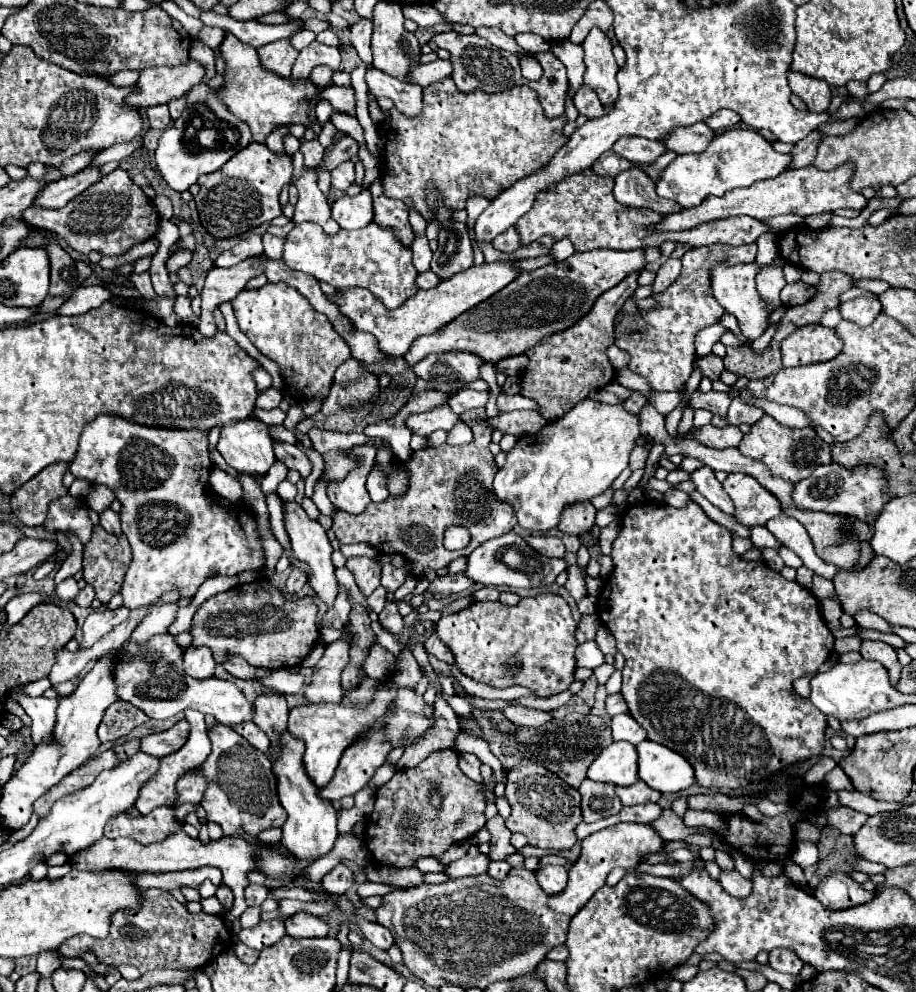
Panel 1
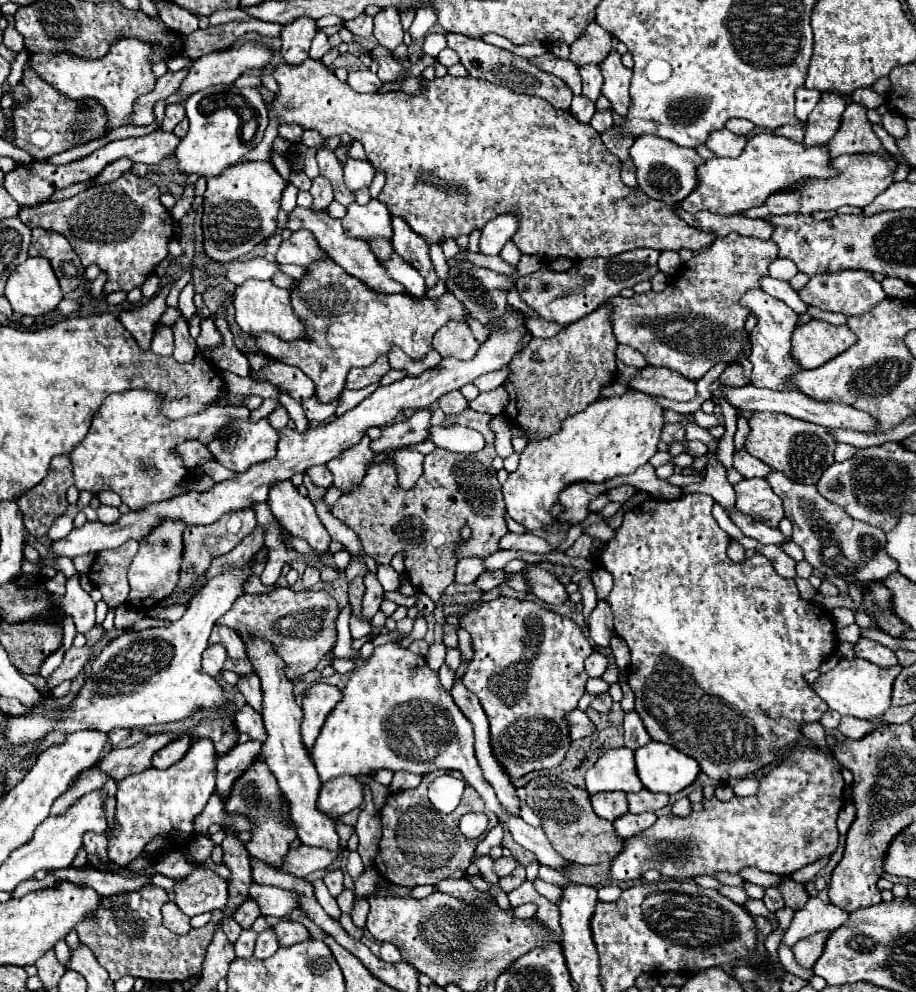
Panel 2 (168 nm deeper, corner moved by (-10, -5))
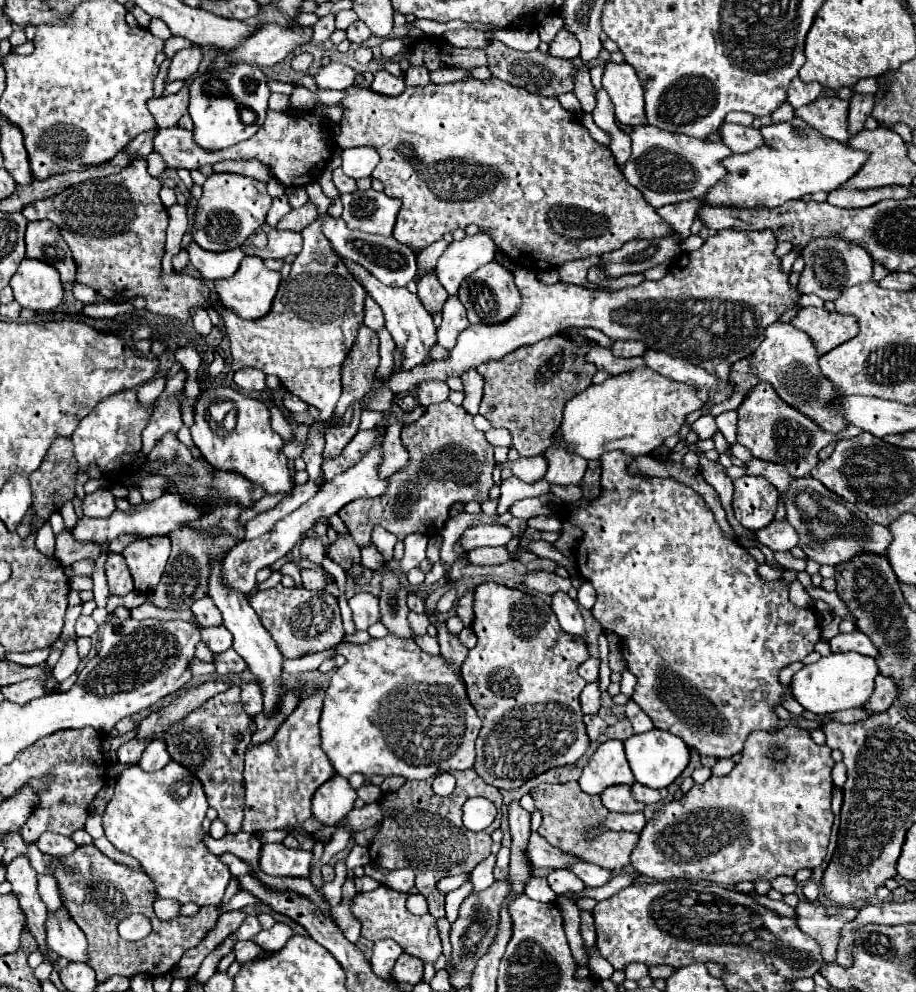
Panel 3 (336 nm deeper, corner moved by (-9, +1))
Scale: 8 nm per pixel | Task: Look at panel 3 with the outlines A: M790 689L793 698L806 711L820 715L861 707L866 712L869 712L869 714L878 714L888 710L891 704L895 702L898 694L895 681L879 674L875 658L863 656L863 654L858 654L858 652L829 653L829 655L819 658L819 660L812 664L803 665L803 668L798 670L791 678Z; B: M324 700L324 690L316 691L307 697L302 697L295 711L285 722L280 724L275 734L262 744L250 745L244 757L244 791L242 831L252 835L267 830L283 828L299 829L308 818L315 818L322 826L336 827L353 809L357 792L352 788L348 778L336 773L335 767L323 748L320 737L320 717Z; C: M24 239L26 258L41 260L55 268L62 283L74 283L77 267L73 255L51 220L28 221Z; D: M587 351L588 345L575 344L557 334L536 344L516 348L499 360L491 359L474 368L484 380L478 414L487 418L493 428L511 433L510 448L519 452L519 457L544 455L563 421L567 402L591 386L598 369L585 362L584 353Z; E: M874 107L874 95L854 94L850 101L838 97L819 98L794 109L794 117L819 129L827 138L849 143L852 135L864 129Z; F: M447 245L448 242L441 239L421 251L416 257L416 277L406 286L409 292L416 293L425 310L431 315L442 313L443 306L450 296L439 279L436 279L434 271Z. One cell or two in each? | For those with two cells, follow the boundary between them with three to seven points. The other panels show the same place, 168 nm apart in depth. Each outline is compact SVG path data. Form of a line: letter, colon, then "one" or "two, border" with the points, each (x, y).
A: two, border (878, 673), (873, 680), (874, 688), (863, 706)
B: two, border (336, 773), (314, 792), (310, 805), (312, 815)
C: one
D: one
E: two, border (850, 101), (847, 123), (848, 131), (851, 135)
F: two, border (433, 269), (424, 273), (416, 281), (415, 287), (417, 292)

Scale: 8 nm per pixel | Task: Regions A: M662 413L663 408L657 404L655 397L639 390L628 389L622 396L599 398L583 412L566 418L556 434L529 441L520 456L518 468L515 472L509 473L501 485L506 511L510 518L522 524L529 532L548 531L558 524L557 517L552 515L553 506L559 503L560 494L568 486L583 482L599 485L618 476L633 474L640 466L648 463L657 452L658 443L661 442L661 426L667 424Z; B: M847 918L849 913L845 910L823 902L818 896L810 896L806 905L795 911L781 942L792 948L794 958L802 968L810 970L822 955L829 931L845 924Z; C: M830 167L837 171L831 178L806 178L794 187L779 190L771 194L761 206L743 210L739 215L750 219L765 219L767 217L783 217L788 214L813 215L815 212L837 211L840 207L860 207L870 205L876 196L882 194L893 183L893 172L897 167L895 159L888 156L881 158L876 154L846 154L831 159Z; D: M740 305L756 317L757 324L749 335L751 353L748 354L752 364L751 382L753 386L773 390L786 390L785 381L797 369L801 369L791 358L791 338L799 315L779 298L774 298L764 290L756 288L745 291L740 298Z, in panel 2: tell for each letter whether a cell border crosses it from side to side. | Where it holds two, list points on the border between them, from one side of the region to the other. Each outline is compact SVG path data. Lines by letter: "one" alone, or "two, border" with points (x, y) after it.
A: one
B: two, border (828, 931), (820, 930), (802, 937), (791, 947)
C: one
D: one

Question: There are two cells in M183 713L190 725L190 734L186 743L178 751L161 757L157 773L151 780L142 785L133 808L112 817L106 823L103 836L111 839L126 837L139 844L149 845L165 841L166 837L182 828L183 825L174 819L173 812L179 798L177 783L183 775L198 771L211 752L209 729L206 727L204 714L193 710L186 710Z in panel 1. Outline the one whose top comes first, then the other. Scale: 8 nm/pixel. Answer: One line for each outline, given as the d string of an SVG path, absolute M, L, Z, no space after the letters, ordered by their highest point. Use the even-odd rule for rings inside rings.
M186 710L183 713L190 725L189 737L187 737L186 743L178 751L161 757L161 764L159 764L157 773L154 774L151 780L142 785L140 791L138 791L138 797L134 802L133 808L136 808L141 815L147 815L147 813L151 813L157 807L175 808L179 798L177 783L180 778L183 775L187 775L187 773L198 771L202 764L206 762L207 756L210 756L211 741L209 729L207 729L204 721L204 714L193 710Z
M157 807L147 815L141 815L136 808L130 808L106 823L103 836L111 839L126 837L144 845L157 844L182 826L174 819L173 808Z

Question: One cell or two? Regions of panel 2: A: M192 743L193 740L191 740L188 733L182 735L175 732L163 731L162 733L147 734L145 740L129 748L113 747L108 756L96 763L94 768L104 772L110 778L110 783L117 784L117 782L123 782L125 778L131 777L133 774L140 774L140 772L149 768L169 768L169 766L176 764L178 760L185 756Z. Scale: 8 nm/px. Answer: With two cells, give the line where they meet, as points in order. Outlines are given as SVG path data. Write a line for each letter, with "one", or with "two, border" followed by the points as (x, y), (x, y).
A: two, border (180, 734), (171, 739), (151, 757), (150, 763), (153, 767)

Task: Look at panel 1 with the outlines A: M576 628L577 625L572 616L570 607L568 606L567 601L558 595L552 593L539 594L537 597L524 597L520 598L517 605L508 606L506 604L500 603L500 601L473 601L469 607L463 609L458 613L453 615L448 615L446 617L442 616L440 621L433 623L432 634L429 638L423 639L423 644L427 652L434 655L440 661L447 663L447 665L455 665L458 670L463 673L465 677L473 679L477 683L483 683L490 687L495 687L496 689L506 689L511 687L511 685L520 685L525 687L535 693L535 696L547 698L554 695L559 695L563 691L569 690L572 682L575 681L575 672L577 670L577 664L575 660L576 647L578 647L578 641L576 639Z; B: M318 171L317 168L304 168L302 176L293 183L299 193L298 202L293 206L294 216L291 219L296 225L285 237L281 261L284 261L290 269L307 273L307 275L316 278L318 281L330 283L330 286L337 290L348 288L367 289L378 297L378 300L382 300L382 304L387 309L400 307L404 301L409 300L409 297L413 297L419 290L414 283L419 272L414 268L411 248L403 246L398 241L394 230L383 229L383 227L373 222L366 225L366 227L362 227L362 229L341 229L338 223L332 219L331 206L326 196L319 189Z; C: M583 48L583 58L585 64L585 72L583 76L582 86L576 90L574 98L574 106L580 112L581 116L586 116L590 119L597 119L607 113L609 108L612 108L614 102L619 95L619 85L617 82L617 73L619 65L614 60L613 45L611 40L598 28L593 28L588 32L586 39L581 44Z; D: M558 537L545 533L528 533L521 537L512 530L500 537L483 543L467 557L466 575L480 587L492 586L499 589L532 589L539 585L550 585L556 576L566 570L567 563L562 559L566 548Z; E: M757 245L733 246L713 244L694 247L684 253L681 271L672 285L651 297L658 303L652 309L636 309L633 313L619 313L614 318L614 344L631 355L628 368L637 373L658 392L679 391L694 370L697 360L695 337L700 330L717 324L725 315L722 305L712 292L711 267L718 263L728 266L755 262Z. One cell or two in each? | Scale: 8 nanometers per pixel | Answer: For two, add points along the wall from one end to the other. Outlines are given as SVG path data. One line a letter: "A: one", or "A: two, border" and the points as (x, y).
A: two, border (437, 623), (435, 632), (453, 654), (455, 664)
B: two, border (296, 224), (305, 221), (315, 222), (328, 235), (341, 230)
C: two, border (584, 84), (591, 88), (607, 109)
D: two, border (523, 537), (537, 552), (546, 556), (561, 558)
E: one

